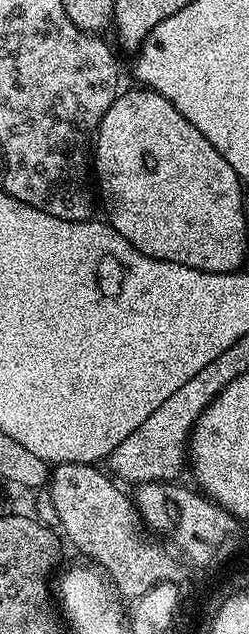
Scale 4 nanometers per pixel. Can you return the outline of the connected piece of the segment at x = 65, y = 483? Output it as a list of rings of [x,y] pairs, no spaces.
[[[87,462],[57,463],[49,477],[48,491],[54,512],[60,522],[63,537],[80,550],[88,559],[96,563],[110,579],[115,591],[125,599],[131,600],[152,589],[154,585],[165,581],[170,568],[170,556],[167,550],[146,530],[135,501],[116,486],[115,481],[100,470],[101,467]]]

